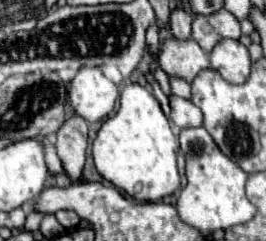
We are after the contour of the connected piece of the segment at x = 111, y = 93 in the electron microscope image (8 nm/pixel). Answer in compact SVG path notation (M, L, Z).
M82 67L70 81L68 97L80 117L102 121L116 107L118 87L98 67Z

